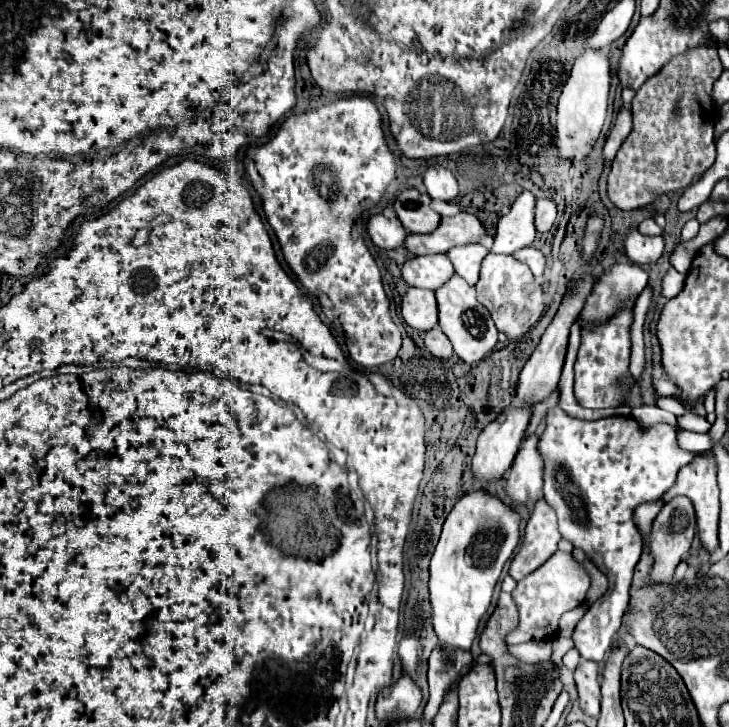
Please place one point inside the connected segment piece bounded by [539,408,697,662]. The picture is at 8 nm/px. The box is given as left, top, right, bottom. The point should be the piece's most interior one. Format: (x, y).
(596, 473)

